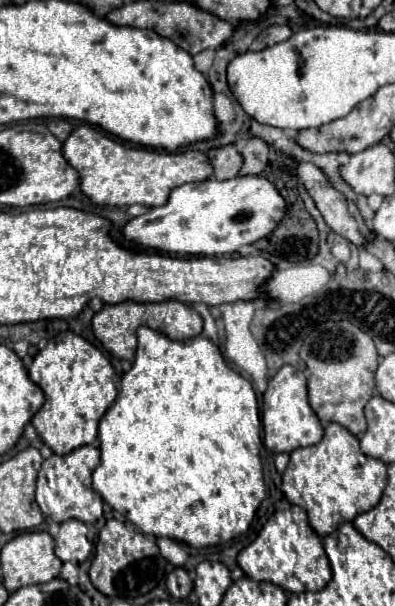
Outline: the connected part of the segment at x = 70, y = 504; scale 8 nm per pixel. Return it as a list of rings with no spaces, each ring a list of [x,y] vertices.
[[[79,446],[67,456],[57,456],[53,454],[51,458],[43,460],[43,466],[37,476],[37,504],[43,512],[43,516],[51,522],[65,522],[65,520],[81,520],[85,524],[95,524],[103,516],[103,500],[101,496],[91,488],[91,474],[99,464],[99,450],[95,446]]]

